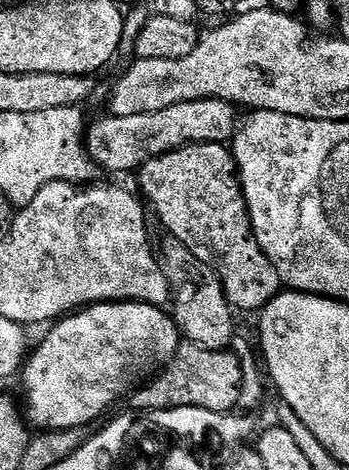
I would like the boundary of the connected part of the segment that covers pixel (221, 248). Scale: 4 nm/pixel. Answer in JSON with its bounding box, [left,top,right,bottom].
[137,144,283,311]

